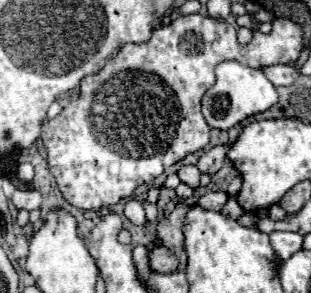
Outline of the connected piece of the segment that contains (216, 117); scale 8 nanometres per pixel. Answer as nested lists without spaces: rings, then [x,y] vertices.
[[[222,61],[216,67],[214,87],[208,89],[202,99],[202,113],[210,127],[228,131],[230,127],[244,121],[246,117],[270,109],[276,101],[278,101],[276,87],[266,79],[266,75],[260,69],[252,69],[238,61]]]

